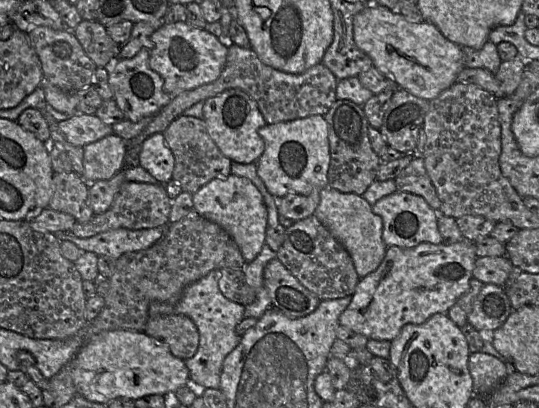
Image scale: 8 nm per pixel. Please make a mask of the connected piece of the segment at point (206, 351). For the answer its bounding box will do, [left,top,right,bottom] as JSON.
[148,270,246,390]

